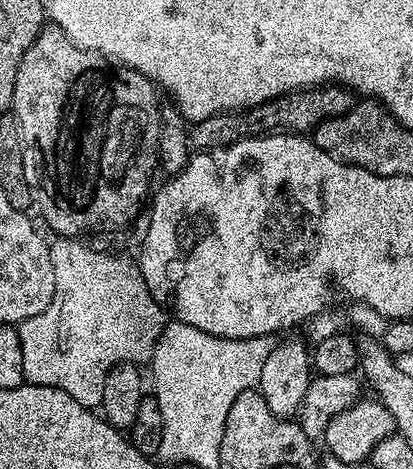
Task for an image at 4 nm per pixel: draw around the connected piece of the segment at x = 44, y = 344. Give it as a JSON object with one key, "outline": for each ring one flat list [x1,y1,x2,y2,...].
{"outline":[[59,237,50,244,53,273,55,274,55,292,53,301,37,317,29,317,18,324,21,341,21,357,23,358,23,378,28,383,36,383,39,387,61,389,73,397,81,405,92,409,98,408,103,401,105,381,111,368,123,365,121,351,115,351,115,339,101,339,97,333,117,333,117,323,123,323,123,335,119,337,127,343,127,335,137,337,137,353,143,351,143,365,150,364,155,343,152,339,139,339,139,335,160,335,165,326,164,308,151,295,145,285,143,273,134,262,122,259,119,255,106,255,103,251,94,251,86,247,83,241,71,237]]}

